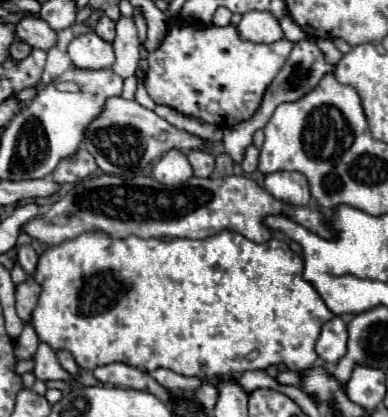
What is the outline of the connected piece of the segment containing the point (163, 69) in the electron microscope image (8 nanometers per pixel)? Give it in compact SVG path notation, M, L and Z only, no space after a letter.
M181 24L171 26L165 40L149 54L145 88L155 104L165 104L177 112L227 128L249 120L263 100L263 92L283 68L293 42L255 44L239 38L235 26Z

